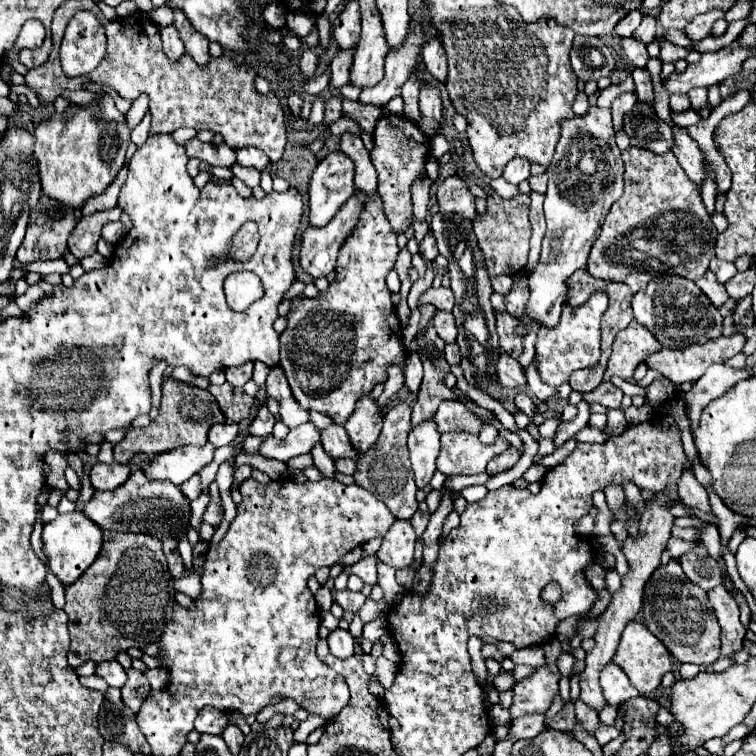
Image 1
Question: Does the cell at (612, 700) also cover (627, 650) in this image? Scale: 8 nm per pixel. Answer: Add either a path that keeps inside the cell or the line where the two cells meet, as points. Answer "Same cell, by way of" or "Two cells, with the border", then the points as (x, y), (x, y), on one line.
Two cells, with the border (612, 662), (616, 664), (616, 667), (623, 669), (623, 672), (628, 676), (631, 686), (634, 686), (640, 695)

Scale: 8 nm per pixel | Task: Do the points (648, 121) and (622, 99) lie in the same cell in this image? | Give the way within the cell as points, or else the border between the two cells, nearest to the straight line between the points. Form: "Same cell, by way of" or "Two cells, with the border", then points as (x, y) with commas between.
Two cells, with the border (622, 129), (622, 119), (624, 117), (624, 113), (629, 113), (638, 104), (638, 101)

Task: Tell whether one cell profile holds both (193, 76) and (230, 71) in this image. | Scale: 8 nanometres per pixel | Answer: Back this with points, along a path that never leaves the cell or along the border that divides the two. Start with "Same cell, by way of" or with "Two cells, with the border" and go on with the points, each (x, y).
Same cell, by way of (213, 75)

